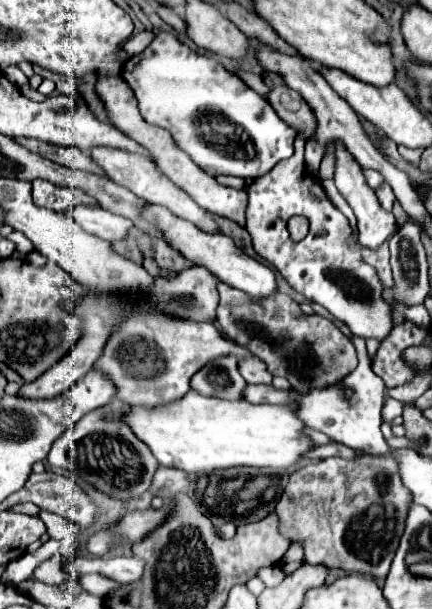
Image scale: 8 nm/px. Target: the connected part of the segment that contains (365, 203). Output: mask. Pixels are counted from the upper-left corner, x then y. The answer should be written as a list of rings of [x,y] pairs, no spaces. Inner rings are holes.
[[[331,141],[333,147],[335,147],[335,175],[333,175],[333,181],[339,189],[339,193],[347,199],[347,203],[351,205],[355,217],[357,217],[357,227],[359,227],[359,243],[365,245],[365,247],[379,247],[393,231],[395,231],[395,217],[393,213],[389,211],[383,211],[379,201],[377,201],[377,195],[375,191],[367,185],[365,177],[363,177],[363,169],[361,165],[355,161],[355,157],[351,157],[351,153],[347,153],[345,145],[341,141]]]

